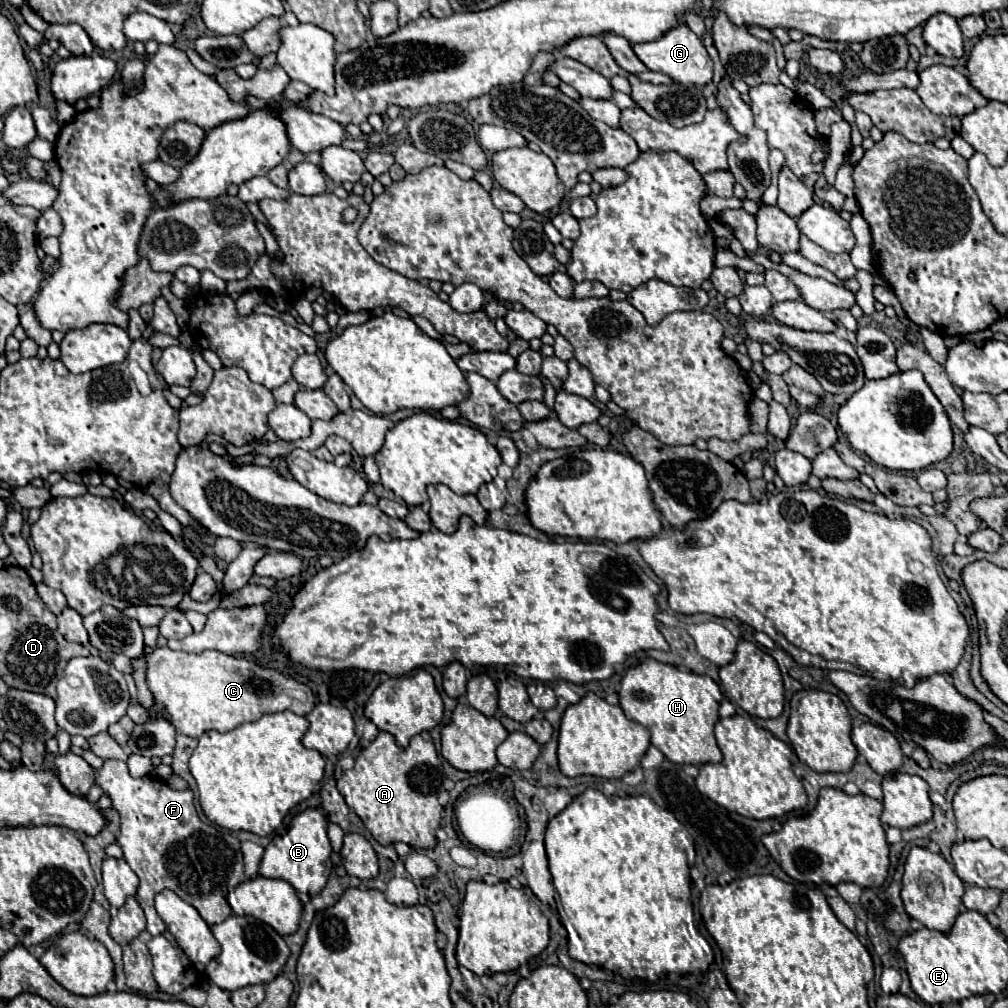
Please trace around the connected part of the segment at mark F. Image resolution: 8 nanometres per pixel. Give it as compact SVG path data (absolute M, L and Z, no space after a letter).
M106 760L102 770L96 770L96 782L112 798L112 806L120 812L122 834L118 842L128 866L140 878L136 900L146 914L146 930L152 936L166 932L166 924L154 910L154 894L164 888L176 892L184 902L192 904L208 926L232 916L226 896L244 882L240 842L228 834L230 830L206 824L198 818L190 788L172 790L166 782L154 776L132 778L126 762L122 760Z

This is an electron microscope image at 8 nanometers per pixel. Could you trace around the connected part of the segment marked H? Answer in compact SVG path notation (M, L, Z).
M645 658L627 668L618 696L626 718L646 726L652 734L652 746L656 746L670 762L698 766L722 760L722 752L714 740L722 692L710 676L682 672L672 664Z

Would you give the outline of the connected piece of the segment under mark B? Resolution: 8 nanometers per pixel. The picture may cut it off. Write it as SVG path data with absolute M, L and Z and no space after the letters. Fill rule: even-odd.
M308 808L292 818L286 834L276 834L272 842L266 846L262 862L260 862L260 876L264 878L282 878L288 884L292 884L298 892L304 894L318 894L330 876L332 870L332 846L326 834L328 820L324 814L320 814L314 808Z

